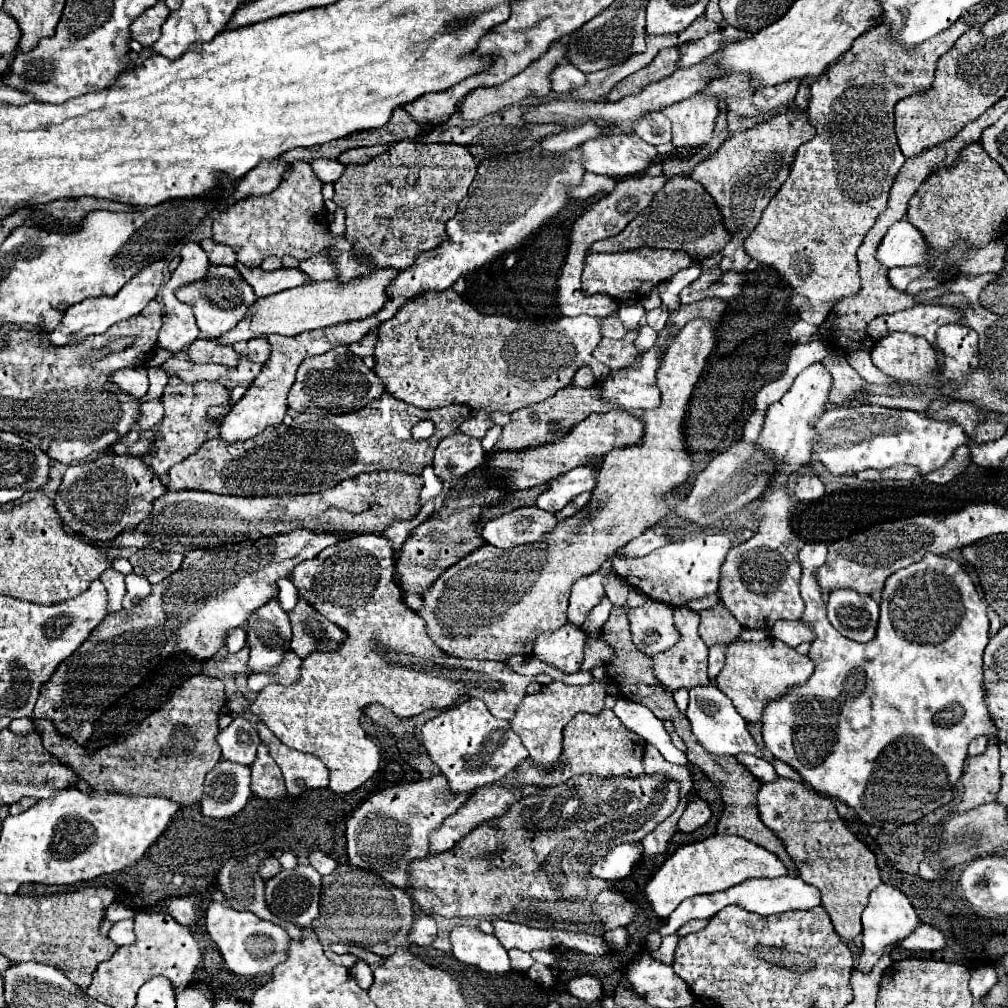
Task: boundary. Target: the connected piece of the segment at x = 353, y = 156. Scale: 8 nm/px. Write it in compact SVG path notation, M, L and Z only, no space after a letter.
M374 146L374 148L346 150L346 154L340 154L338 160L342 160L342 164L366 164L370 158L376 158L376 156L382 154L384 150L388 150L388 146Z

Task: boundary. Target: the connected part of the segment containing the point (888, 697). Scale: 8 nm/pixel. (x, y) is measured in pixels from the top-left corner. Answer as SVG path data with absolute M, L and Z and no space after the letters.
M812 542L812 544L804 544L804 548L800 550L800 564L802 564L802 582L800 582L800 592L802 592L802 600L806 602L806 610L804 610L804 620L808 624L814 626L816 638L812 642L810 648L810 658L816 666L810 682L806 682L806 686L798 686L798 690L790 690L790 694L786 694L786 698L778 698L778 702L770 702L764 710L762 716L762 736L764 736L764 744L766 748L782 762L786 762L788 766L792 766L802 782L806 786L810 786L816 794L820 796L828 796L828 798L838 798L840 802L844 802L846 806L854 808L858 818L864 824L874 824L884 828L888 834L892 834L898 826L902 824L910 824L920 820L922 816L926 816L928 812L936 810L938 806L952 802L954 800L954 784L960 780L960 776L964 774L964 766L966 766L966 758L968 758L968 744L978 738L980 734L986 736L996 736L998 728L990 716L990 710L984 702L984 670L982 670L982 654L984 648L989 642L990 624L988 619L988 604L978 598L978 592L970 580L970 576L962 570L962 566L956 560L950 560L946 556L936 556L936 554L926 554L920 562L914 562L898 572L894 572L888 582L886 588L882 592L882 604L880 604L880 622L878 622L878 630L876 630L876 638L866 642L866 644L858 644L854 640L844 638L842 634L838 634L838 630L834 630L834 626L828 622L826 618L826 606L822 600L822 594L816 586L816 578L814 578L814 570L818 566L822 566L822 562L826 560L826 544L822 542Z

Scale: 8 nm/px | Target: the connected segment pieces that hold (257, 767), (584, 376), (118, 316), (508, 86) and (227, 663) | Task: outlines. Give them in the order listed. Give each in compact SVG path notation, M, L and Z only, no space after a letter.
M260 744L258 758L256 758L254 766L250 766L250 770L252 770L252 792L256 796L268 798L268 800L278 800L278 798L286 796L282 770L270 758L270 752L264 744Z
M582 366L582 368L574 374L572 384L582 386L582 388L586 388L586 386L594 386L594 384L596 384L596 378L594 378L594 374L592 374L590 366Z
M164 260L152 262L150 266L146 266L146 270L138 272L130 282L126 282L126 286L120 290L120 294L116 294L114 298L102 296L102 298L94 298L94 300L86 300L80 302L78 306L70 306L70 310L66 310L62 322L56 326L54 332L50 332L50 340L56 346L66 346L70 342L80 342L86 336L94 336L94 334L104 334L110 326L114 326L116 322L122 322L126 318L136 316L138 312L142 312L148 302L152 302L162 286L162 272L164 272Z
M552 44L544 56L540 56L538 60L534 60L526 70L522 70L522 72L516 74L516 76L512 76L512 78L506 80L504 84L498 84L498 86L492 86L492 88L476 88L476 90L472 90L472 92L464 98L464 102L458 106L458 112L462 114L464 120L476 122L476 120L480 120L480 118L484 118L484 116L488 116L488 114L492 114L492 112L498 112L498 110L506 108L508 104L514 104L514 102L518 102L518 100L524 100L524 98L530 98L530 96L544 98L544 96L550 92L550 78L548 78L548 76L550 76L550 70L554 70L554 66L556 66L558 62L562 62L564 52L566 52L564 46Z
M244 646L242 652L226 654L222 660L218 660L218 670L224 674L246 674L246 676L250 676L252 672L248 668L244 668L248 664L248 654L250 654L248 646Z

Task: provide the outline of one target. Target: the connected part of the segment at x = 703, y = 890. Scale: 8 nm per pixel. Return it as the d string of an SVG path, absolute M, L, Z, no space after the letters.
M710 836L702 842L680 846L646 882L642 894L652 904L652 910L660 918L668 918L674 908L686 898L698 894L712 894L736 884L742 884L750 878L776 878L786 876L786 866L762 846L748 842L740 836Z

